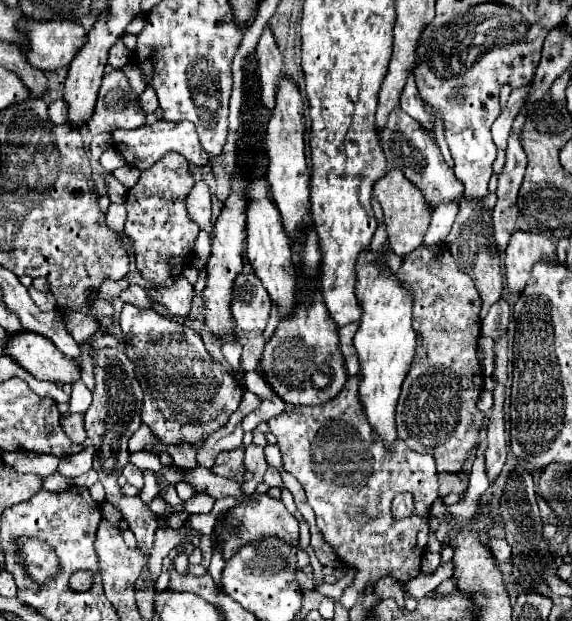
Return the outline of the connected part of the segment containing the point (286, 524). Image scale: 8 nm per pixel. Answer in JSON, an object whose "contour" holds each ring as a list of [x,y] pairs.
{"contour":[[[254,493],[252,503],[242,503],[242,505],[232,507],[230,511],[222,511],[218,517],[218,523],[214,525],[214,533],[218,535],[218,541],[224,549],[224,559],[228,559],[234,551],[238,551],[238,547],[250,543],[252,539],[256,539],[260,535],[278,535],[284,541],[298,545],[298,521],[296,521],[296,517],[286,511],[282,501],[272,499],[268,495],[256,495],[256,493]]]}

